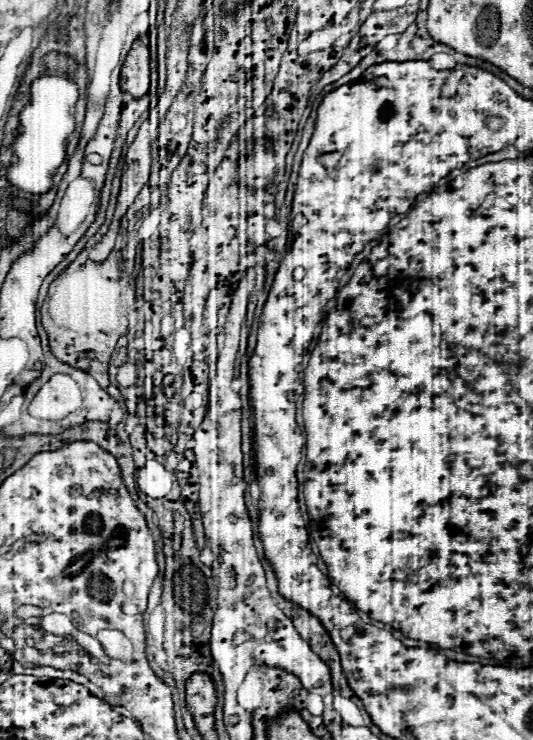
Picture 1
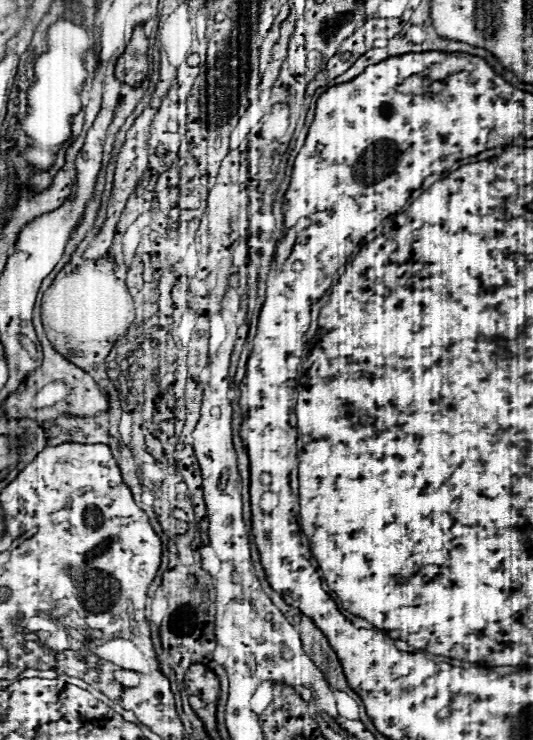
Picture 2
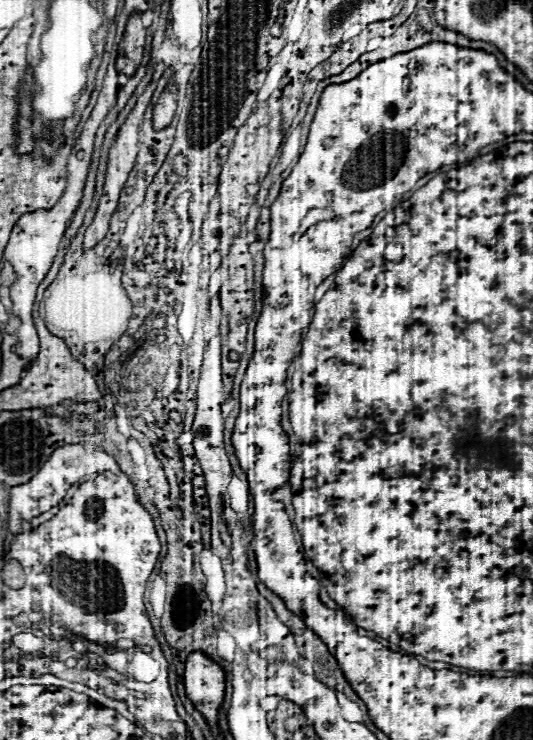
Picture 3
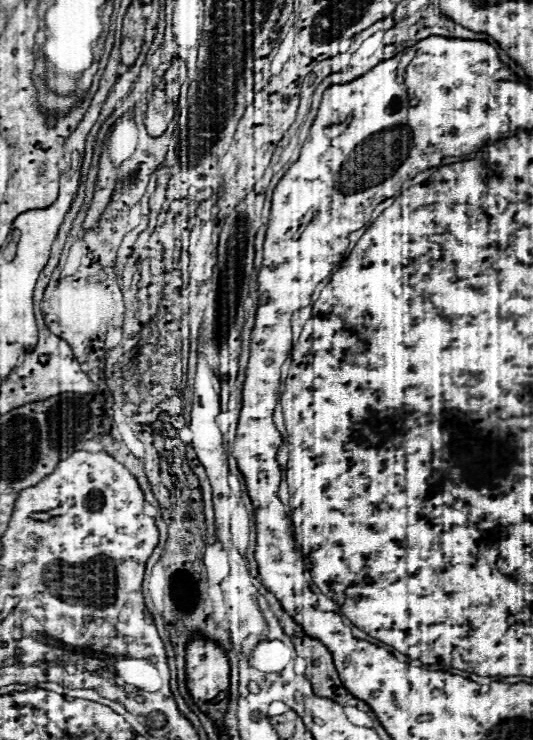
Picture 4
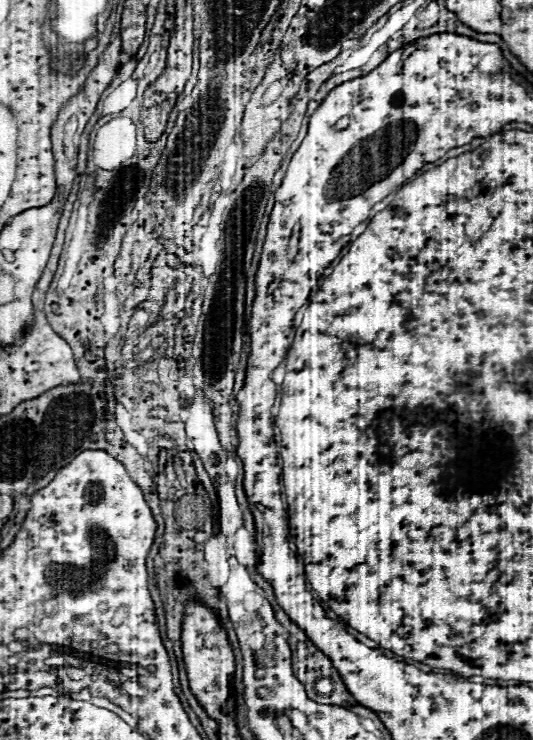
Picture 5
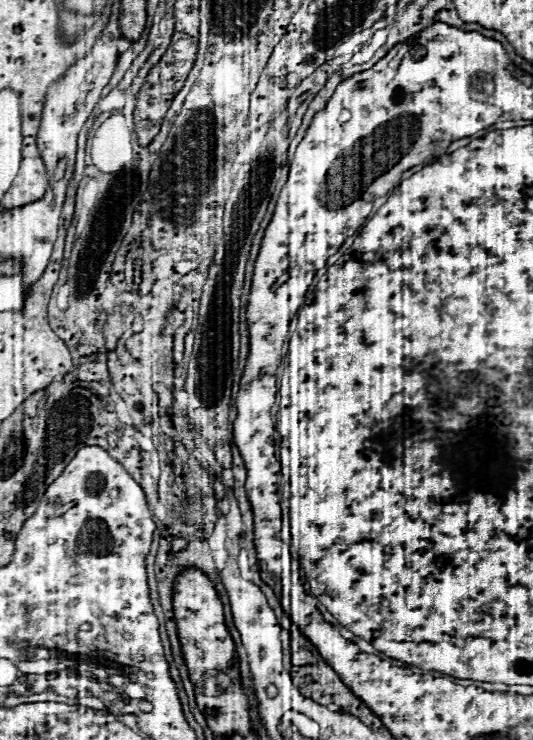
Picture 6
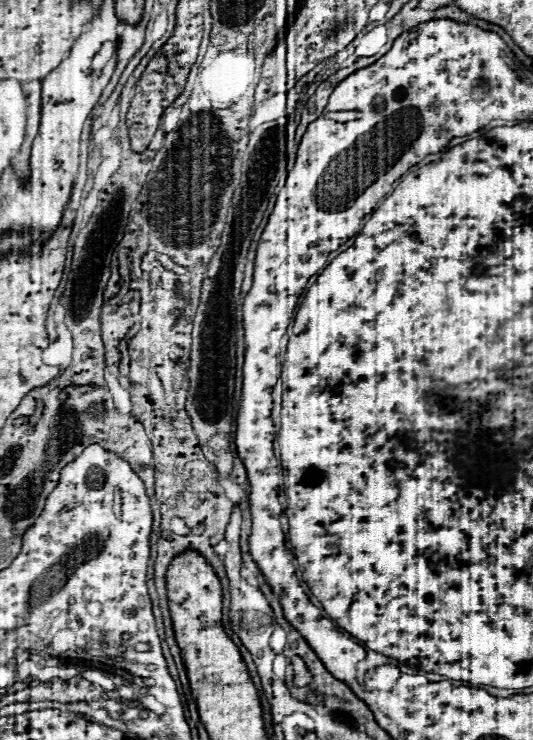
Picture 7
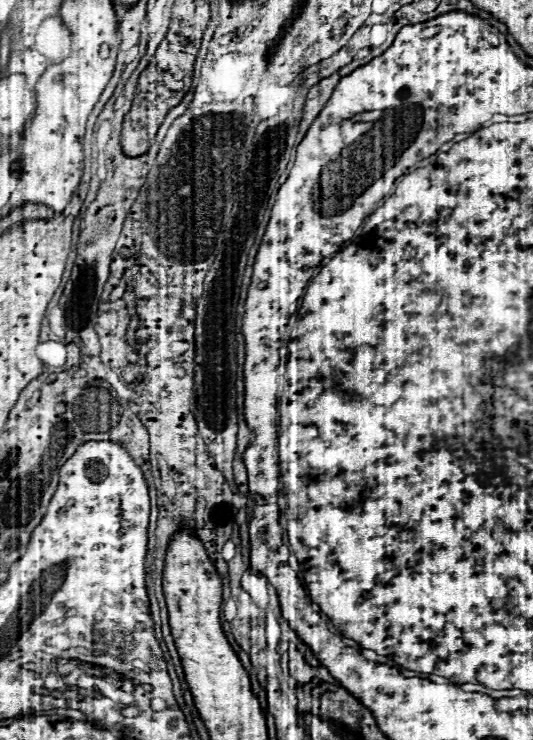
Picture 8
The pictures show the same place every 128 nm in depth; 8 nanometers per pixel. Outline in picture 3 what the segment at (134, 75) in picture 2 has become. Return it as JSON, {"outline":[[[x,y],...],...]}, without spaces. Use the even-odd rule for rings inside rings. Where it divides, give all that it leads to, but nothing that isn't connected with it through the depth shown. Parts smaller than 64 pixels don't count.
{"outline":[[[132,14],[126,24],[124,38],[120,42],[120,54],[116,58],[116,70],[126,76],[134,76],[144,54],[146,28],[140,22],[140,14]]]}

